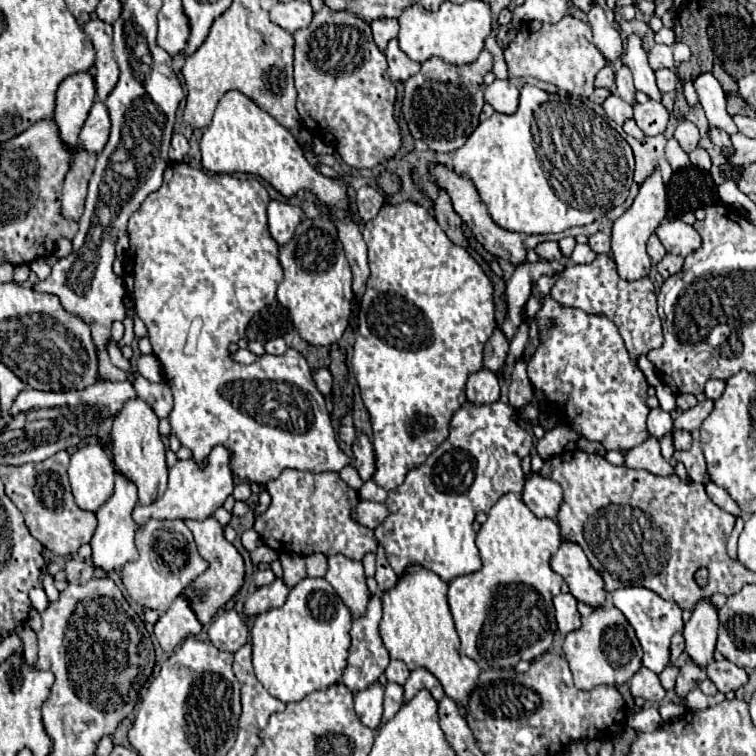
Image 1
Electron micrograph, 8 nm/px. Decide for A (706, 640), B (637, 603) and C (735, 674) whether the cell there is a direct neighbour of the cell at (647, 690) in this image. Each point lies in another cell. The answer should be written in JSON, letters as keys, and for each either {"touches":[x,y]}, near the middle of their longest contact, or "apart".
{"A":"apart","B":{"touches":[650,669]},"C":"apart"}

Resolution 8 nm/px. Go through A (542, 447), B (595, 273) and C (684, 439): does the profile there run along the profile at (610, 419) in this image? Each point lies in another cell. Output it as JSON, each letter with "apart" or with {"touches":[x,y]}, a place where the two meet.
{"A":{"touches":[574,430]},"B":{"touches":[597,314]},"C":"apart"}

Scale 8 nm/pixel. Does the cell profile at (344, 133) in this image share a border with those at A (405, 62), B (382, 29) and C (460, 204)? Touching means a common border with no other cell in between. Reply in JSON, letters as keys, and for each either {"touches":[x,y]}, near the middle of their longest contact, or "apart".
{"A":{"touches":[386,69]},"B":{"touches":[374,40]},"C":"apart"}

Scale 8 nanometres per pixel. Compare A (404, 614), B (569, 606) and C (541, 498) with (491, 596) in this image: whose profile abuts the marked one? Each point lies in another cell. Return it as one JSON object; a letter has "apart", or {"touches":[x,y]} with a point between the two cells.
{"A":{"touches":[457,631]},"B":{"touches":[554,611]},"C":{"touches":[533,512]}}

